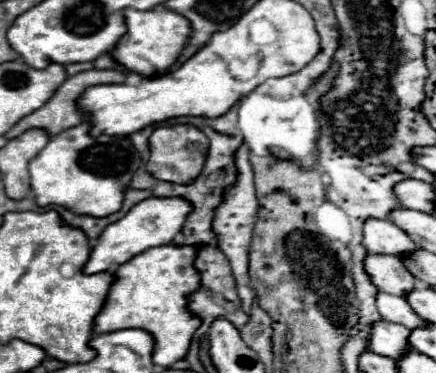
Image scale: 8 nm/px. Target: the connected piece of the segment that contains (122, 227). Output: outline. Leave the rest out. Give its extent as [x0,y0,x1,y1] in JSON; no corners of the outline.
[84,196,192,274]

